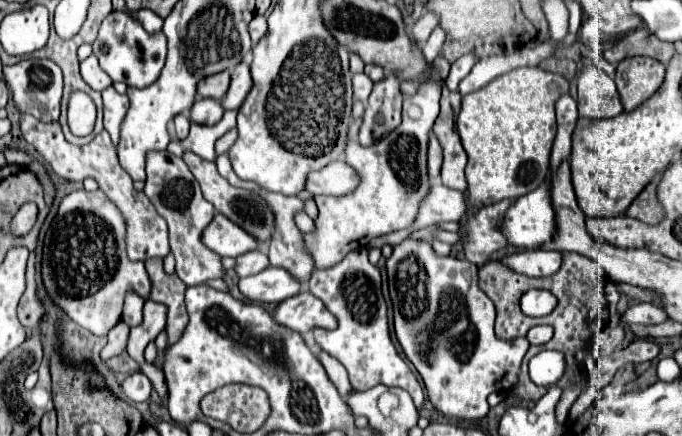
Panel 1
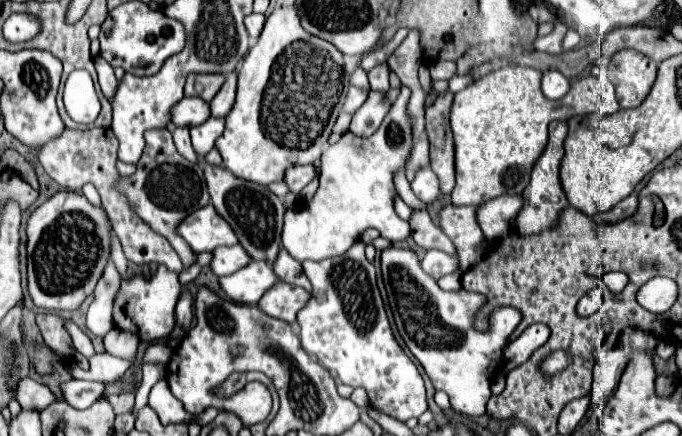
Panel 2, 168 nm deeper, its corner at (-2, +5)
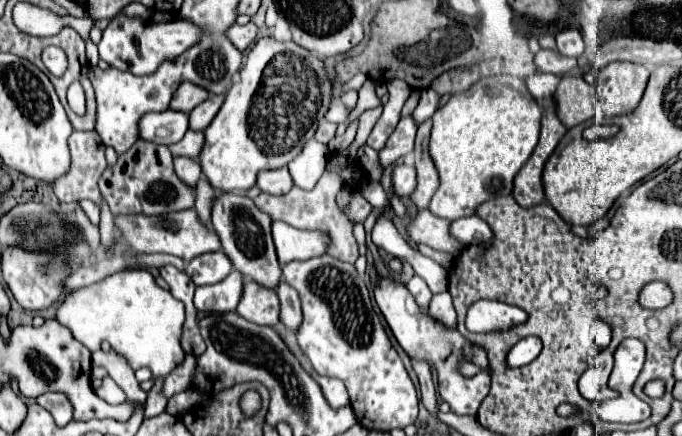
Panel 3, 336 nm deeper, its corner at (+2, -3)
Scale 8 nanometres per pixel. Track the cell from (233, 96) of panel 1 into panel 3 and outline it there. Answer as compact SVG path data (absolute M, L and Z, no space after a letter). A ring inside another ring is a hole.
M209 95L207 101L203 101L197 109L193 109L189 113L189 129L205 131L205 127L209 127L213 117L219 113L223 99L225 99L225 95Z

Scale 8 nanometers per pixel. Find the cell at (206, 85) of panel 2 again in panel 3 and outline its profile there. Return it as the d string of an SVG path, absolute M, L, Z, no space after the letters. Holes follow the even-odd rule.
M185 81L185 83L181 83L179 89L175 91L173 101L171 101L171 109L191 113L191 111L193 111L197 105L201 105L207 97L209 97L209 91L207 91L207 89L197 87L197 85Z

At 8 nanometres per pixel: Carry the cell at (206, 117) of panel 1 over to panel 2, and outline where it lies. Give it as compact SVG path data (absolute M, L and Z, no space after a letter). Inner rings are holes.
M183 97L171 113L169 131L175 127L195 127L209 119L209 103L197 97Z

